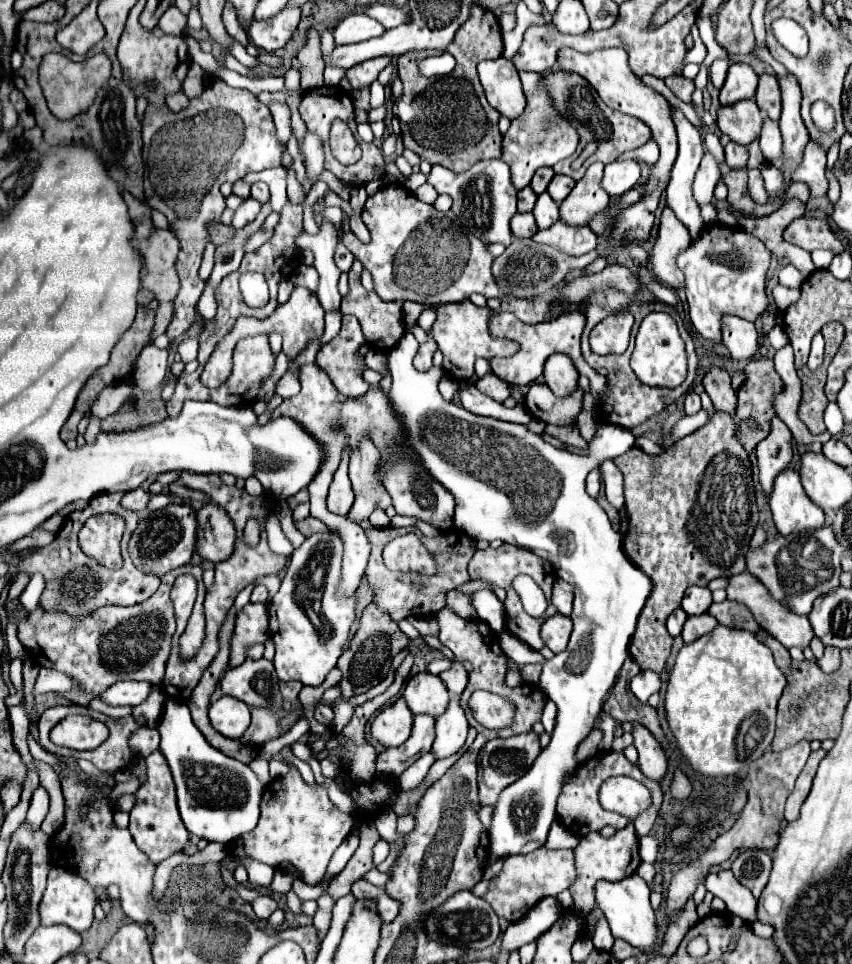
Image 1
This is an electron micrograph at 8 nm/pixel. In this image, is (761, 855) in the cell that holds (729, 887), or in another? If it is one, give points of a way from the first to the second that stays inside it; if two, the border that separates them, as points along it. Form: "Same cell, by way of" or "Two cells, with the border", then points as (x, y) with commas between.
Two cells, with the border (731, 869), (735, 878), (743, 886), (749, 888), (753, 896), (758, 899)

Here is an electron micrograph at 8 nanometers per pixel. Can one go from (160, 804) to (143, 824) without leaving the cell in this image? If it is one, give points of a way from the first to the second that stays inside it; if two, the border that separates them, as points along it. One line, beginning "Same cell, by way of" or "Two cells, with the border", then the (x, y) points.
Same cell, by way of (156, 810)

